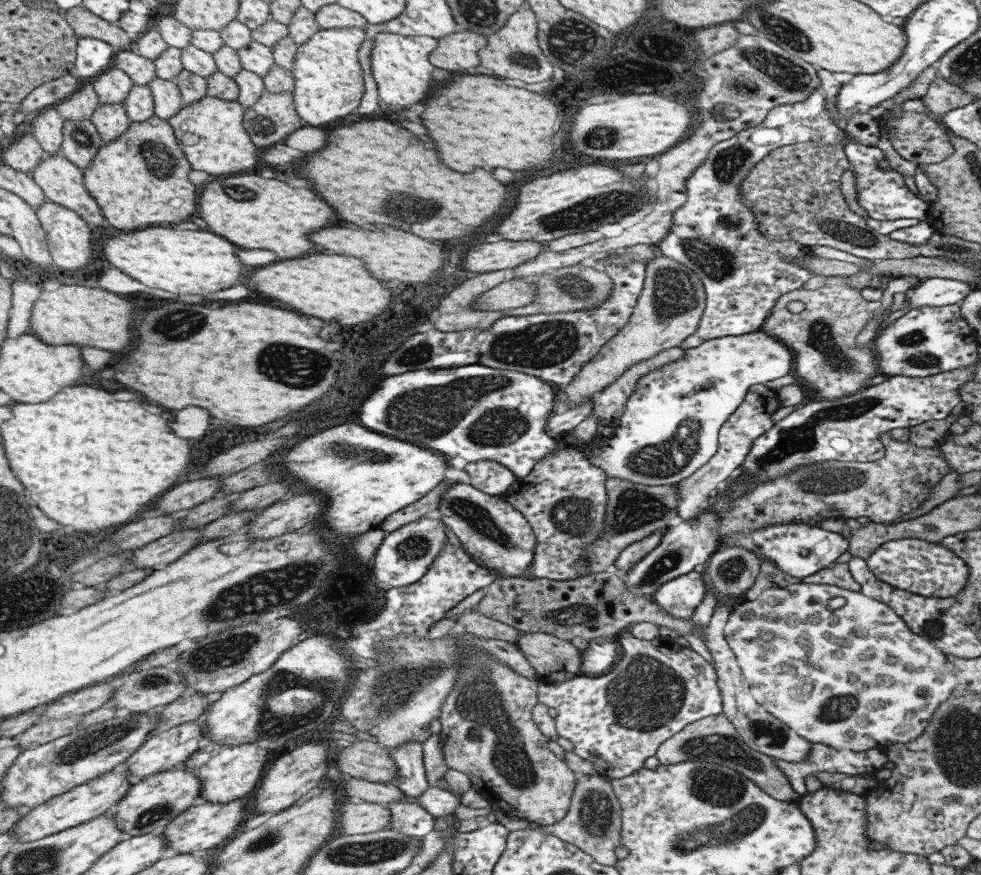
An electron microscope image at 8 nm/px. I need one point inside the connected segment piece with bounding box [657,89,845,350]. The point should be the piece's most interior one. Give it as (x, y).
(714, 233)

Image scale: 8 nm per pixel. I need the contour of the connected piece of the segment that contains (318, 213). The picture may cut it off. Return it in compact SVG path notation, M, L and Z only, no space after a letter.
M254 172L211 181L199 189L198 216L214 234L244 248L272 250L280 258L293 259L317 251L309 234L330 227L330 222L336 221L332 208L312 190L292 188L280 180L267 179Z

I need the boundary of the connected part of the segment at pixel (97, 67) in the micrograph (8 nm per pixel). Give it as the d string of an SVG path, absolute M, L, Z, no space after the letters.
M78 38L75 67L78 79L91 82L102 71L114 64L117 49L97 38Z

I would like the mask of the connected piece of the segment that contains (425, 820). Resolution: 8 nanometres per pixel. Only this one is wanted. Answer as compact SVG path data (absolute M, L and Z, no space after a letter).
M390 802L386 806L388 806L388 811L392 813L388 829L408 837L416 837L418 840L434 830L435 818L417 804Z

